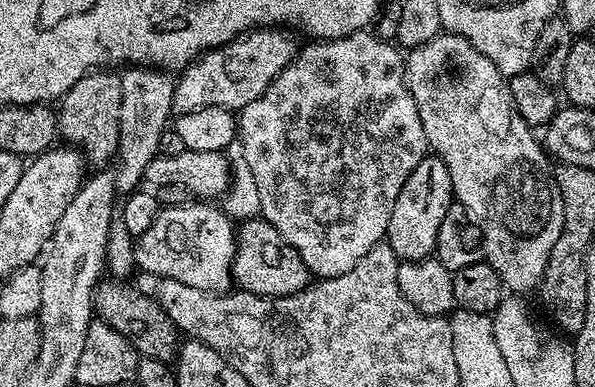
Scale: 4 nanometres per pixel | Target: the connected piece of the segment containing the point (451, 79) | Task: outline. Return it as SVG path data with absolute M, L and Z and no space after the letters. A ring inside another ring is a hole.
M442 33L436 35L431 41L424 43L419 47L414 47L408 52L407 58L404 60L405 65L405 83L409 87L409 91L415 97L415 103L419 109L419 117L423 121L423 133L429 142L429 151L436 158L443 161L443 165L447 165L447 173L451 173L451 185L453 193L458 204L462 203L464 214L468 216L472 222L476 223L477 228L481 231L481 242L483 244L484 262L490 263L495 271L499 273L502 284L510 292L526 293L525 291L536 292L540 281L545 276L547 269L547 261L551 257L551 249L555 249L555 241L559 241L561 230L563 229L563 197L559 193L557 183L553 180L553 167L551 166L550 156L547 154L542 140L535 136L534 128L527 125L527 121L523 121L523 117L519 117L519 113L513 104L511 97L511 89L509 88L509 79L502 75L499 68L487 57L483 57L483 53L479 53L479 49L475 49L475 45L471 45L471 41L467 41L458 35Z

